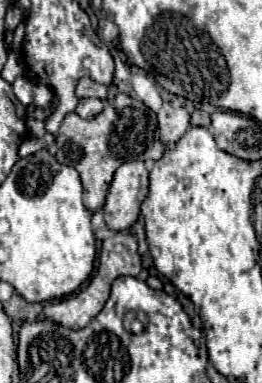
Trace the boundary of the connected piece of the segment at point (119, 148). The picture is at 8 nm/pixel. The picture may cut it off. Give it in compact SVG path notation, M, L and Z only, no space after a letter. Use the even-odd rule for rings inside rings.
M118 93L114 101L108 103L94 119L82 119L76 113L66 115L56 135L56 147L58 161L72 165L80 173L84 187L84 205L90 211L96 211L104 205L112 175L122 165L122 159L126 161L138 157L140 161L158 161L170 149L170 145L164 145L158 137L158 119L150 111L150 107L126 93Z

